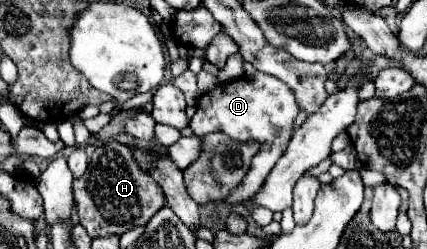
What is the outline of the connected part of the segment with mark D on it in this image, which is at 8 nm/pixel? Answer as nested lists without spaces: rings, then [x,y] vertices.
[[[253,73],[253,75],[243,75],[239,79],[233,79],[229,83],[219,83],[213,91],[203,93],[199,103],[197,103],[197,113],[193,115],[189,127],[193,129],[195,135],[207,135],[207,133],[225,133],[236,141],[259,141],[261,149],[253,157],[253,165],[245,179],[241,181],[239,187],[235,187],[225,203],[227,205],[241,205],[243,201],[251,199],[257,191],[259,185],[267,179],[267,173],[273,169],[277,159],[285,153],[291,135],[293,135],[293,123],[299,113],[295,95],[283,81],[267,75],[267,73]]]

